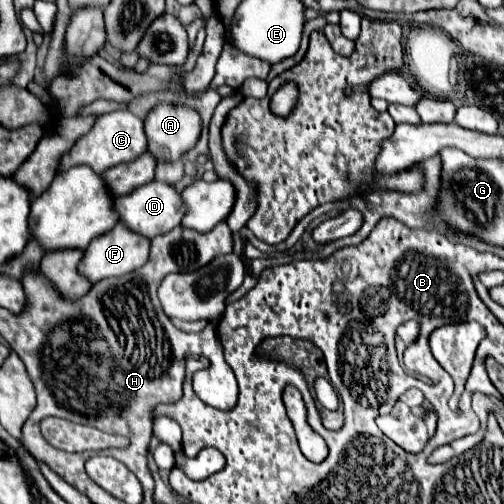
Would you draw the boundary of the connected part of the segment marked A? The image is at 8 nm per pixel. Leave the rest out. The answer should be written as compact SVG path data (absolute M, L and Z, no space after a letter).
M156 105L144 119L148 151L156 161L178 161L200 137L200 115L184 105Z

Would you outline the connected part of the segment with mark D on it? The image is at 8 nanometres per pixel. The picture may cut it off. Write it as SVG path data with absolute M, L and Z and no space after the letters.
M152 181L152 183L143 185L128 195L116 197L114 211L118 213L118 221L126 229L130 229L142 237L152 239L152 237L168 233L176 225L180 225L180 217L184 215L184 205L180 203L180 193L172 185Z

